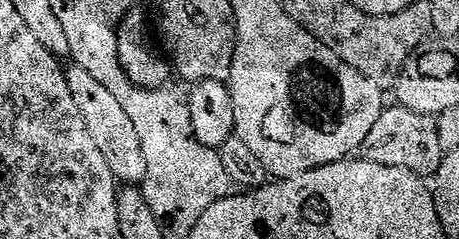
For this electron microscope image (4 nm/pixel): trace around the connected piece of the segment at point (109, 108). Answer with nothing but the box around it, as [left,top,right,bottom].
[67,68,145,184]

